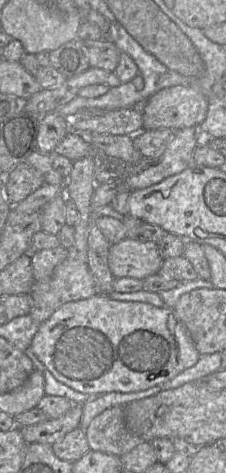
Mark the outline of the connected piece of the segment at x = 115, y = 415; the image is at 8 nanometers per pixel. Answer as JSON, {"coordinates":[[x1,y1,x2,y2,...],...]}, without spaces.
{"coordinates":[[113,406,93,418,85,430,89,447,122,456,144,440,127,427,124,406]]}

